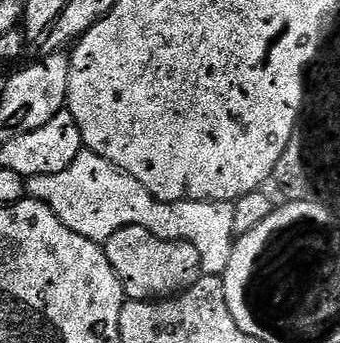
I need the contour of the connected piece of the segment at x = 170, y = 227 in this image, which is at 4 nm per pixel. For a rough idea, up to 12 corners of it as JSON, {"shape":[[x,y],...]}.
{"shape":[[98,153],[27,180],[74,233],[182,239],[223,276],[238,238],[230,203],[163,203]]}

